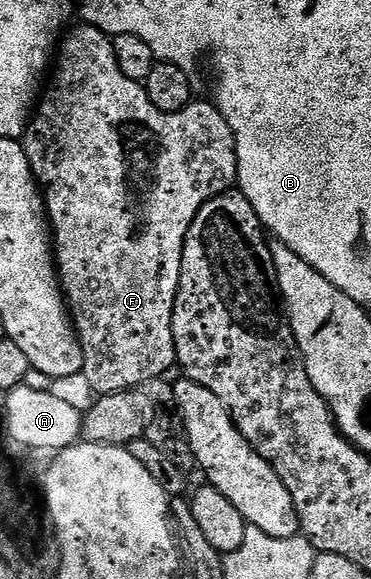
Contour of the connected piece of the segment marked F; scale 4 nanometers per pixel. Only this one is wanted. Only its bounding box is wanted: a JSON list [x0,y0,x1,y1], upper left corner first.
[21,24,239,395]

